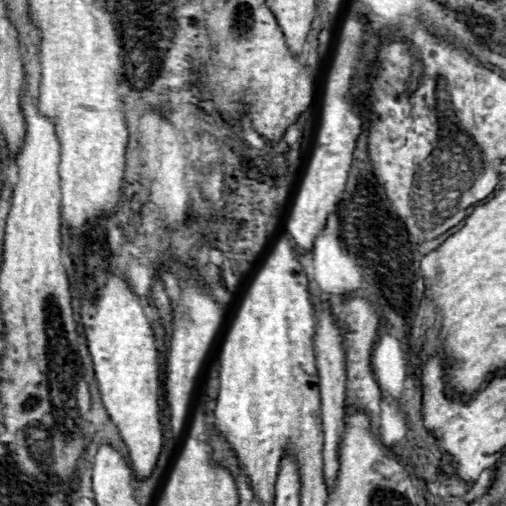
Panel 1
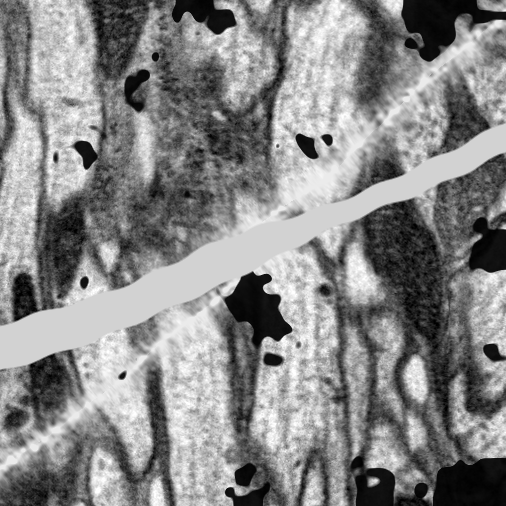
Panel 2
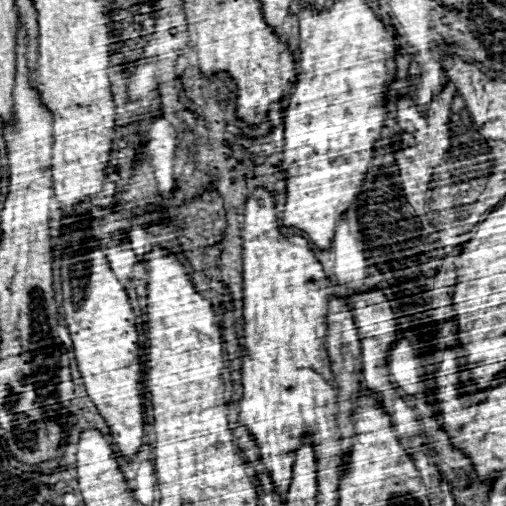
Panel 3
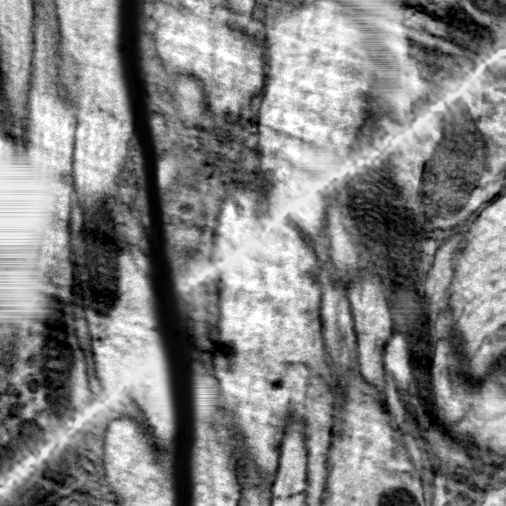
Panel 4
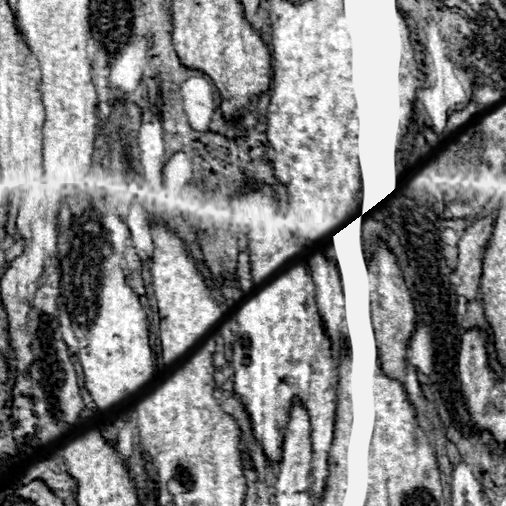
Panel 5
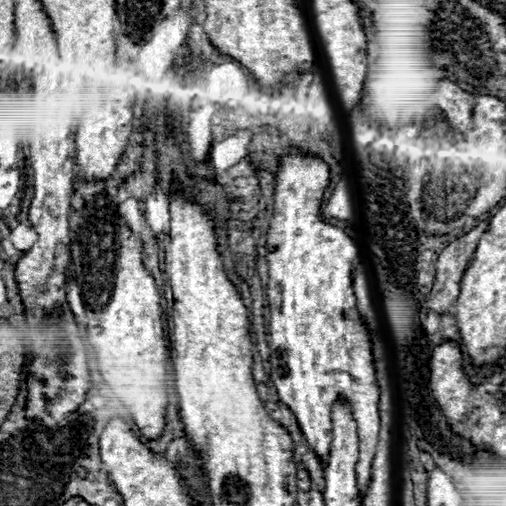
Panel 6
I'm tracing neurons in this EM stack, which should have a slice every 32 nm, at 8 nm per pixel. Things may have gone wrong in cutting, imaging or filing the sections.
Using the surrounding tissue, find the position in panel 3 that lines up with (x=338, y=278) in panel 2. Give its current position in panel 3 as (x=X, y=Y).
(x=326, y=268)

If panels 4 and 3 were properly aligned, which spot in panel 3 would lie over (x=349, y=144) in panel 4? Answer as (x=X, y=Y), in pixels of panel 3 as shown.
(x=374, y=136)

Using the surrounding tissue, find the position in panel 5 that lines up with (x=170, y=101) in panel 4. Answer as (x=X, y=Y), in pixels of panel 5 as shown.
(x=181, y=101)

